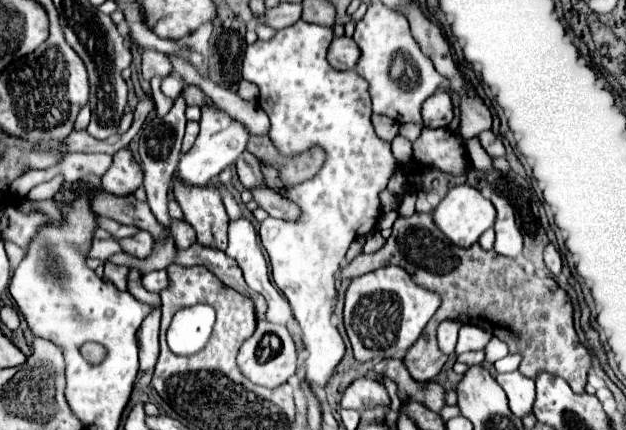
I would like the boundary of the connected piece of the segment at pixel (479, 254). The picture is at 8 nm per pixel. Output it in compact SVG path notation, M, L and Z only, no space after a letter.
M418 211L410 217L398 217L386 245L372 255L362 253L354 257L350 265L344 267L342 277L354 279L386 265L404 267L418 285L442 295L440 309L428 321L420 339L404 355L404 363L416 381L430 381L442 371L448 355L440 351L436 331L444 319L456 319L490 331L510 345L510 353L524 355L520 371L526 377L534 379L538 371L552 371L552 375L562 377L572 391L584 391L592 355L584 345L580 345L572 321L570 297L554 279L540 279L536 275L528 277L514 259L506 259L496 251L484 251L478 243L468 249L456 247L436 227L430 213Z

